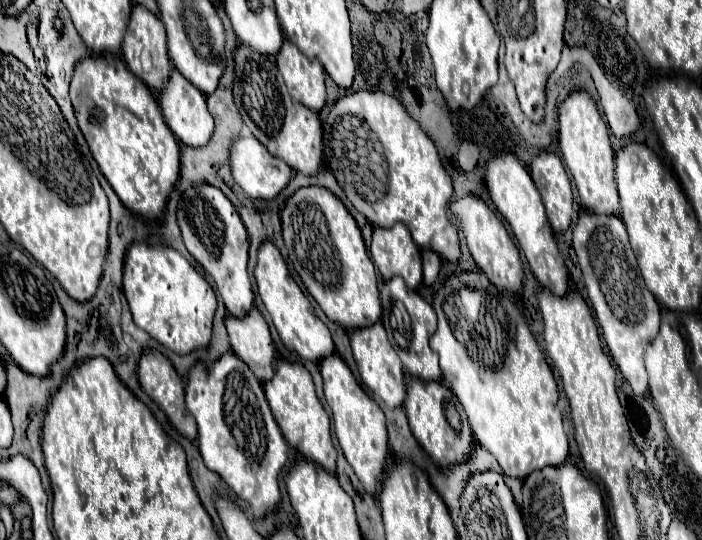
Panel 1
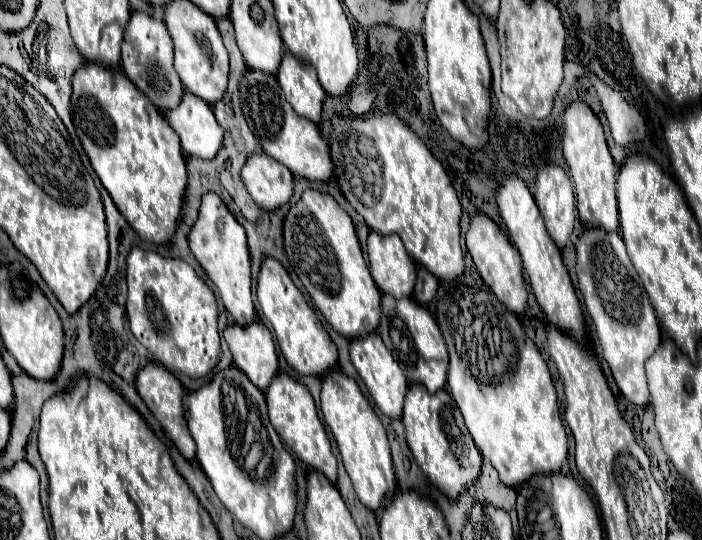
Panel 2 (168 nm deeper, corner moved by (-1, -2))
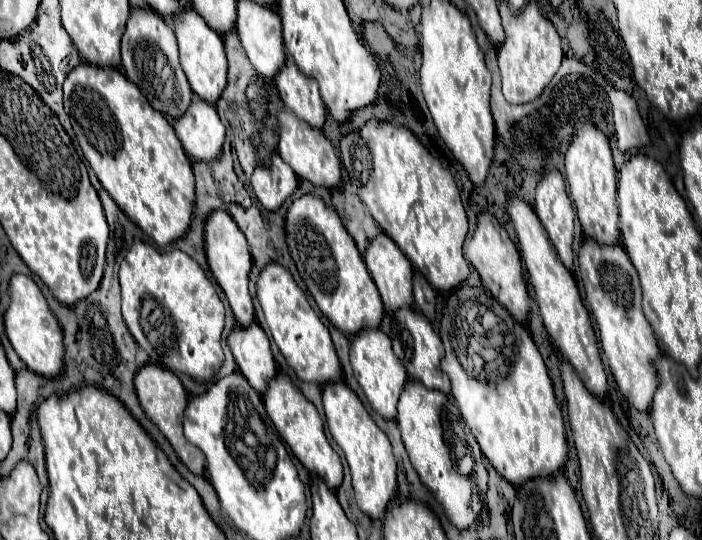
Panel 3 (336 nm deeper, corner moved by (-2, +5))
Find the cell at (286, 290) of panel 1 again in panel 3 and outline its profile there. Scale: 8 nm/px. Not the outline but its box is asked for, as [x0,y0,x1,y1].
[256,263,342,385]

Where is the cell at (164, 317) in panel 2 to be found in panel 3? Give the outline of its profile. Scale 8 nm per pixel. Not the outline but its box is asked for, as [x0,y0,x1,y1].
[118,239,224,381]

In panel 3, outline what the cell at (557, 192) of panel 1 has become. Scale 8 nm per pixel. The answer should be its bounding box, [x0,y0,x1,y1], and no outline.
[534,169,574,269]

